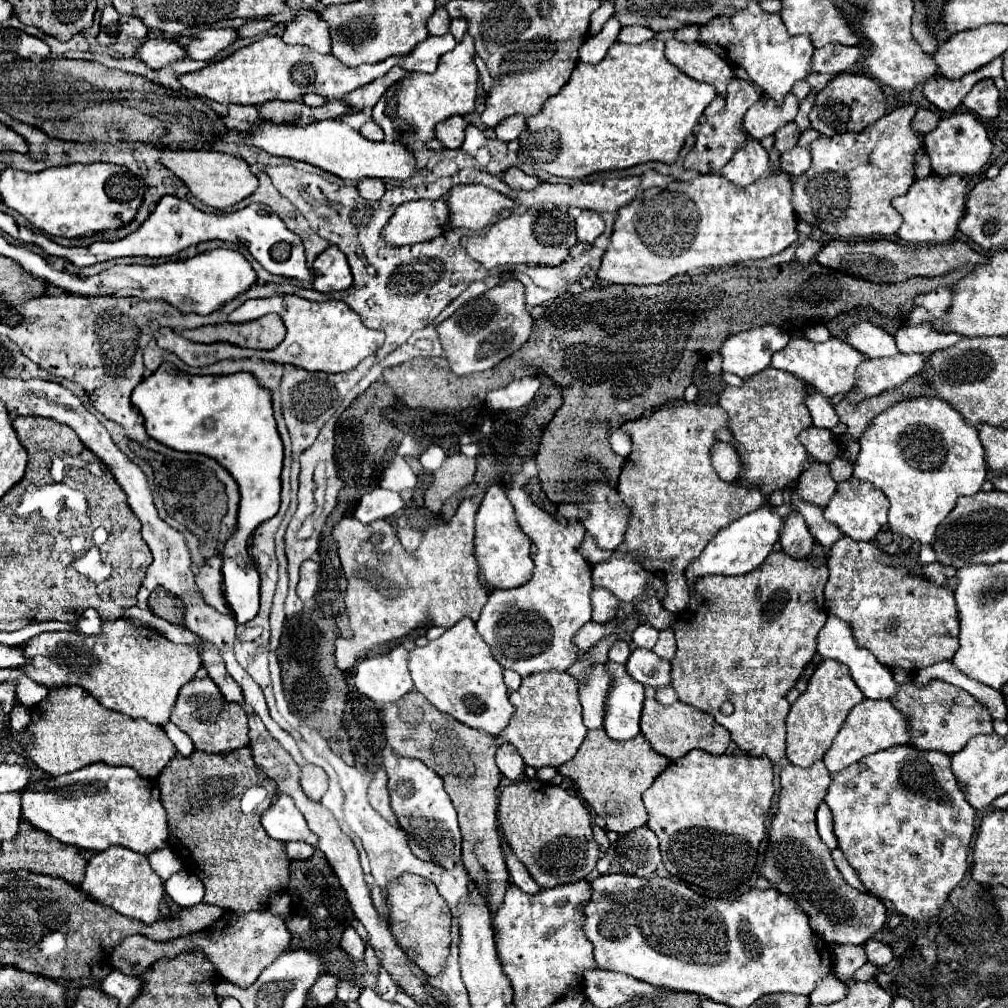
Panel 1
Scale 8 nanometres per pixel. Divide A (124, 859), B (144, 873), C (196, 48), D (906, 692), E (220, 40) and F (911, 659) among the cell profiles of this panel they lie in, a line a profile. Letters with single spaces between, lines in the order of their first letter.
A B
C E
D
F

